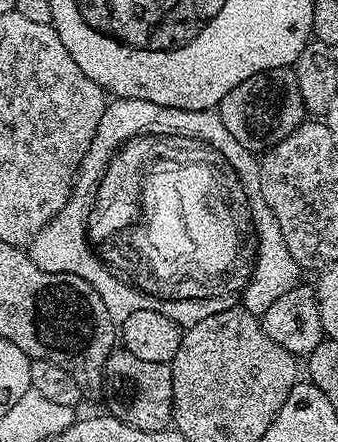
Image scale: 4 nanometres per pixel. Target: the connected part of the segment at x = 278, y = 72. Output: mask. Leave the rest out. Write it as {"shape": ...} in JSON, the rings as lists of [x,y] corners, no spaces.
{"shape":[[[291,67],[271,68],[268,72],[259,72],[238,82],[238,86],[234,86],[234,90],[230,90],[226,98],[222,98],[218,111],[222,118],[222,126],[226,126],[226,130],[230,130],[230,134],[234,134],[234,138],[238,138],[238,142],[242,142],[242,146],[246,146],[252,154],[260,154],[273,148],[306,120],[302,94],[298,91],[296,73]]]}

